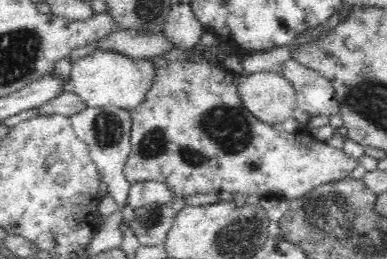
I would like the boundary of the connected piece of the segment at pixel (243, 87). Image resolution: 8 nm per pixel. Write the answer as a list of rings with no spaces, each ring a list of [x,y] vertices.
[[[278,70],[242,76],[237,81],[244,106],[263,122],[278,126],[279,123],[293,118],[293,112],[298,108],[297,90],[292,86],[292,82],[281,75]]]

